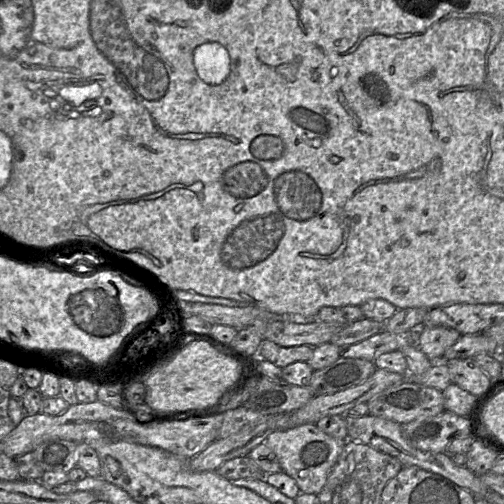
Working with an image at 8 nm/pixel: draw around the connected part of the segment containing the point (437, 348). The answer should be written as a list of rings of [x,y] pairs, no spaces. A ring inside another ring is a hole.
[[[437,326],[421,327],[417,334],[417,347],[432,361],[442,361],[445,352],[462,335],[455,329]]]

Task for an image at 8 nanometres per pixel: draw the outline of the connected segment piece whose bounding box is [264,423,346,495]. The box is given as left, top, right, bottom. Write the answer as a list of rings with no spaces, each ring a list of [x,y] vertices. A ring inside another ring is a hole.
[[[314,423],[274,431],[264,442],[276,455],[282,471],[296,482],[300,492],[316,495],[324,487],[331,469],[346,444],[346,441],[324,433]]]

